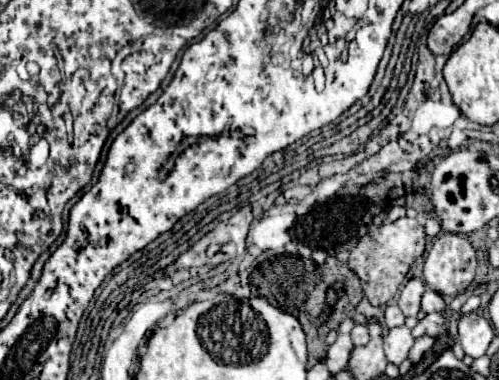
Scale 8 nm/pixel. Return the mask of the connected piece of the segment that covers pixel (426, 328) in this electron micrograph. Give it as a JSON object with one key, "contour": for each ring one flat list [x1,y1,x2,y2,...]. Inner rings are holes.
{"contour":[[425,314,425,318,419,320,419,324,411,332,413,332,415,338,419,338,423,334,429,334,429,336,435,338,443,332,443,328,445,328,445,320,443,320,441,314]]}

